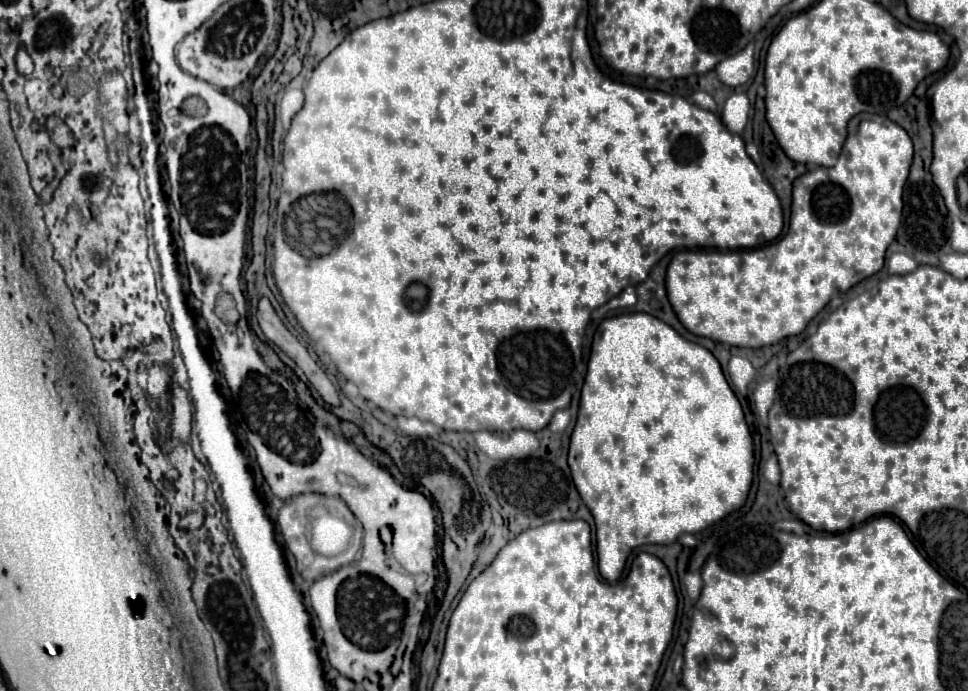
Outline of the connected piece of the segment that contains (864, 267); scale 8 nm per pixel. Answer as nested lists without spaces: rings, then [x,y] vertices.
[[[856,114],[850,124],[848,124],[848,138],[846,144],[842,148],[842,154],[836,162],[836,166],[832,168],[816,168],[808,174],[802,174],[800,178],[794,180],[794,200],[792,200],[792,220],[790,220],[790,228],[788,234],[784,238],[780,238],[774,244],[768,244],[768,248],[756,248],[756,250],[742,250],[742,252],[706,252],[706,250],[684,250],[678,252],[666,272],[666,290],[668,290],[668,298],[670,304],[674,308],[674,312],[678,314],[680,322],[696,336],[706,336],[710,340],[716,342],[726,342],[730,346],[738,346],[738,348],[762,348],[762,346],[772,346],[778,344],[780,340],[788,338],[788,336],[796,336],[800,334],[806,324],[830,302],[830,296],[836,292],[846,292],[852,286],[856,286],[858,282],[862,282],[868,276],[874,276],[878,270],[882,270],[884,266],[884,256],[888,246],[894,242],[896,238],[896,230],[900,226],[900,218],[902,218],[902,190],[908,178],[908,170],[912,166],[912,140],[906,134],[906,130],[902,126],[898,126],[896,122],[892,122],[888,116],[882,114]]]

